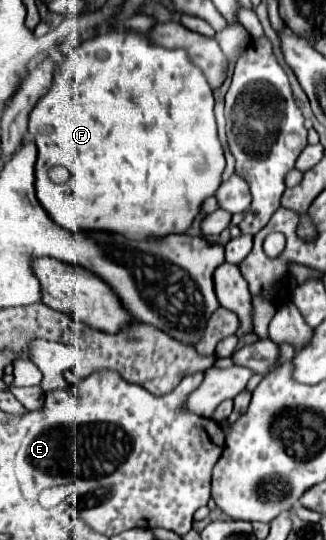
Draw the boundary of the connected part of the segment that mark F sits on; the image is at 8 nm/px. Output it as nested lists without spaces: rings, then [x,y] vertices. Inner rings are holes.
[[[109,29],[89,41],[85,41],[81,47],[73,49],[63,55],[63,69],[59,67],[55,71],[51,89],[47,95],[39,99],[35,109],[29,115],[29,133],[33,135],[33,141],[37,145],[37,163],[35,163],[35,191],[39,197],[39,203],[47,209],[47,215],[59,223],[67,231],[81,231],[81,229],[105,229],[113,233],[127,233],[127,237],[167,237],[167,233],[185,233],[195,217],[201,213],[201,205],[207,197],[215,195],[215,191],[221,185],[221,177],[225,171],[225,155],[223,147],[217,137],[217,125],[213,115],[213,89],[209,87],[203,73],[189,63],[189,57],[183,49],[165,49],[165,47],[151,47],[147,37],[137,31],[125,31],[125,29]],[[51,167],[65,167],[69,171],[69,179],[61,185],[53,183],[49,179]]]

